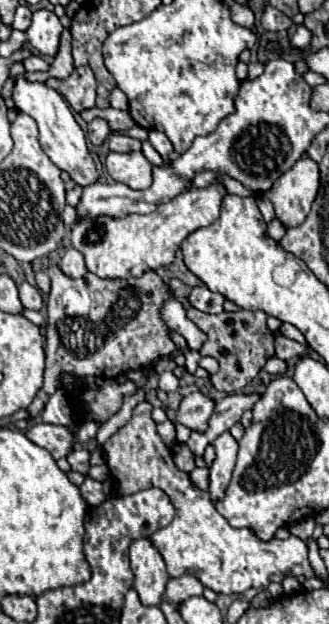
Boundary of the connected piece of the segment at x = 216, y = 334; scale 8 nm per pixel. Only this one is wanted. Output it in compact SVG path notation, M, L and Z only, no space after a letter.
M189 309L187 317L207 335L207 341L201 345L203 357L215 357L219 361L219 371L211 375L211 383L217 391L239 393L243 387L257 377L265 361L275 355L273 349L273 331L267 327L267 315L263 311L245 311L235 313L203 313L199 309Z

